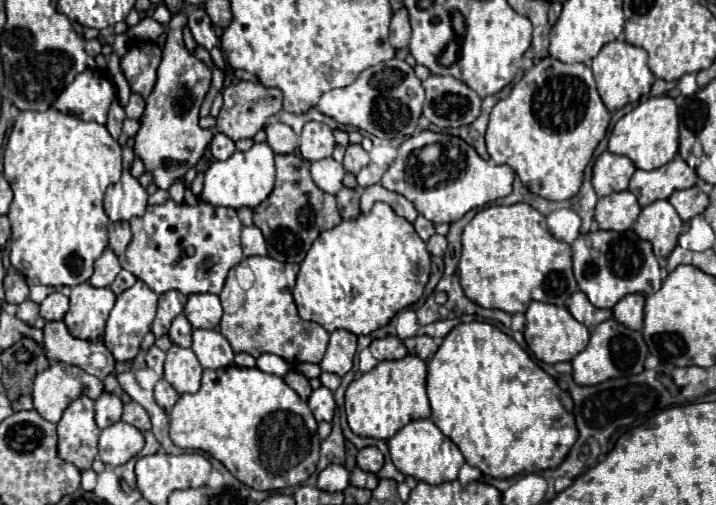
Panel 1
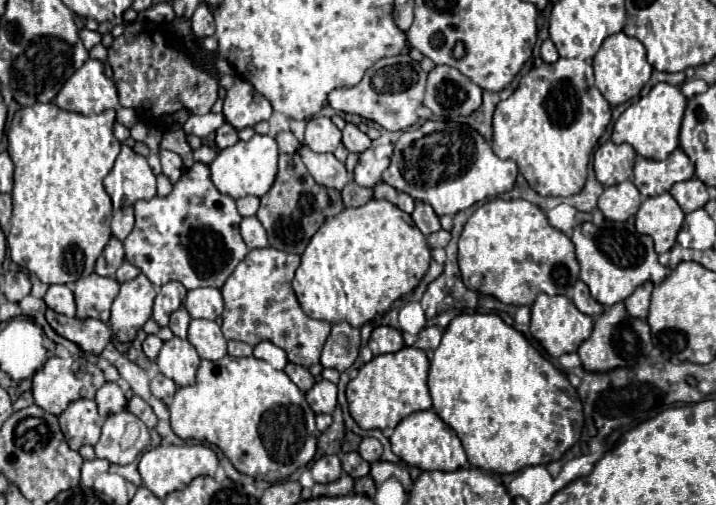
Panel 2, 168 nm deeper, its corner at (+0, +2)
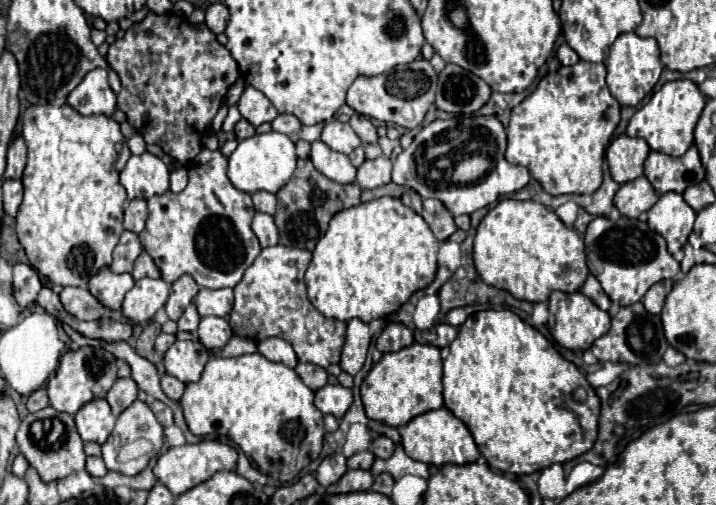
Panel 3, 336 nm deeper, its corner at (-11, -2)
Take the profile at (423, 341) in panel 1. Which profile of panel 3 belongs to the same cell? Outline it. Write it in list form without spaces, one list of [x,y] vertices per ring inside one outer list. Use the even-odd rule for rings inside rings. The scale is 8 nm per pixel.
[[[440,323],[440,325],[434,325],[432,329],[426,329],[426,331],[416,329],[414,339],[418,343],[428,343],[428,345],[434,345],[434,347],[442,349],[442,347],[448,347],[454,341],[456,333],[458,333],[456,327],[452,327],[448,323]]]

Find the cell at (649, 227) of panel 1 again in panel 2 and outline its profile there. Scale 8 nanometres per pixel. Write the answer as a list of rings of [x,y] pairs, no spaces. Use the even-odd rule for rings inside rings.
[[[671,193],[645,199],[635,217],[637,231],[653,237],[657,253],[665,253],[675,245],[675,237],[683,223],[683,211]]]

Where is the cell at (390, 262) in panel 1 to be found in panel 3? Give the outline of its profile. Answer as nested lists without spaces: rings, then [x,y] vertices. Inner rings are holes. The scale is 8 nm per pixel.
[[[380,197],[344,209],[332,217],[326,235],[316,243],[316,249],[312,253],[314,257],[304,276],[308,299],[328,319],[350,321],[356,317],[364,323],[370,323],[374,319],[386,317],[398,311],[416,291],[426,289],[434,281],[438,269],[438,247],[440,243],[432,235],[428,223],[400,199]]]

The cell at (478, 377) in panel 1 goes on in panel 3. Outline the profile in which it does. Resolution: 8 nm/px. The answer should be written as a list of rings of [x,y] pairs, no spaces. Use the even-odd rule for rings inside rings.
[[[486,309],[486,311],[478,311],[474,315],[470,315],[464,325],[458,327],[458,335],[456,339],[452,341],[452,345],[448,347],[448,357],[444,359],[444,407],[448,407],[460,421],[464,421],[464,425],[470,429],[480,453],[484,455],[484,459],[488,461],[488,465],[496,471],[502,471],[502,473],[514,473],[514,475],[528,475],[528,473],[534,473],[534,471],[540,471],[544,467],[550,467],[554,463],[564,463],[564,461],[570,461],[582,453],[586,453],[588,449],[592,449],[594,441],[596,441],[596,435],[598,435],[598,415],[600,415],[600,399],[596,397],[594,389],[588,385],[586,377],[578,371],[578,367],[570,361],[566,361],[558,351],[556,347],[540,333],[536,331],[534,327],[526,325],[516,313],[508,311],[508,309],[502,309],[502,311],[494,311],[494,309]],[[578,387],[584,387],[588,397],[586,401],[574,401],[572,393],[578,389]]]

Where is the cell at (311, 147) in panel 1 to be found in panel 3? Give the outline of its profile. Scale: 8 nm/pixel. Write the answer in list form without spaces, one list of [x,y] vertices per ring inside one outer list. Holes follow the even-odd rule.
[[[338,119],[328,121],[324,125],[320,141],[326,143],[332,151],[338,151],[338,153],[344,153],[344,155],[350,155],[356,147],[362,145],[358,135],[352,131],[352,127],[348,123],[340,123]]]

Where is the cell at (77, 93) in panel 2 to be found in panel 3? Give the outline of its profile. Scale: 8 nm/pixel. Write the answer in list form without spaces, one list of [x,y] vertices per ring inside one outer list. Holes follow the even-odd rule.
[[[92,69],[82,83],[68,95],[68,105],[74,107],[80,115],[98,115],[104,113],[112,117],[118,107],[116,93],[108,85],[106,69]]]

